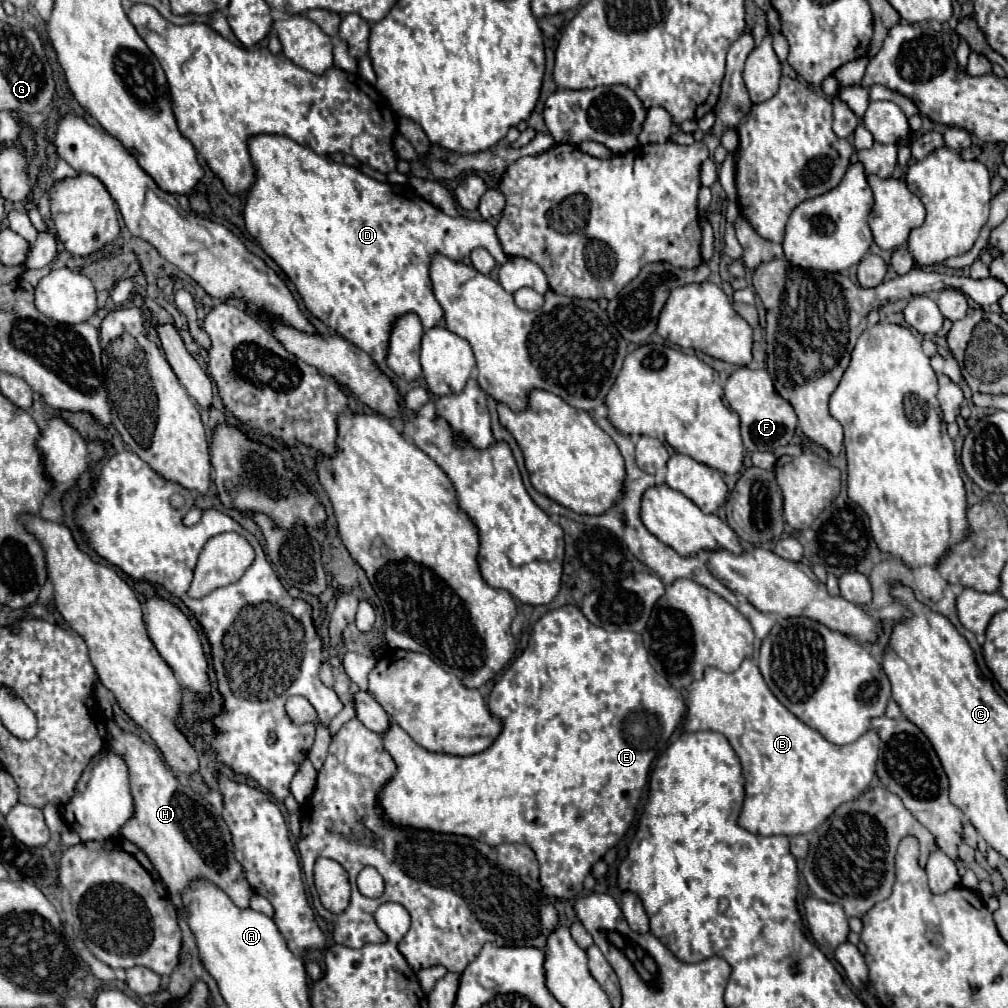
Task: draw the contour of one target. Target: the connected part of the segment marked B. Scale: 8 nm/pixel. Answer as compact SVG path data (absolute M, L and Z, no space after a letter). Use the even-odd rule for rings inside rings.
M743 660L743 664L731 674L721 672L717 668L707 668L703 680L697 680L689 686L685 728L687 732L713 730L725 734L729 744L737 752L743 766L743 776L747 780L747 796L743 802L743 812L739 816L739 824L751 834L809 834L819 824L823 824L823 820L827 820L827 816L831 816L831 812L843 802L851 802L859 794L863 794L875 778L875 762L879 750L879 734L875 730L869 730L859 740L845 746L831 744L817 730L809 728L795 714L791 714L773 696L753 660Z

